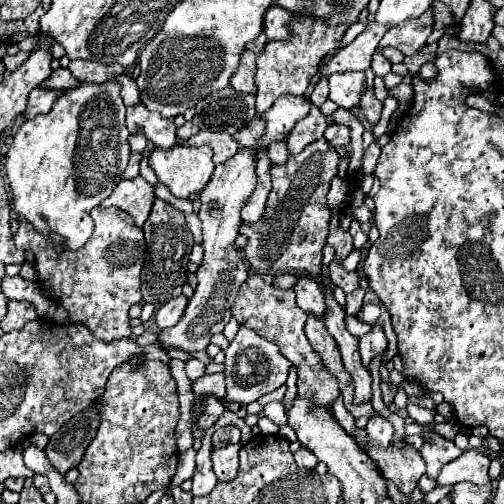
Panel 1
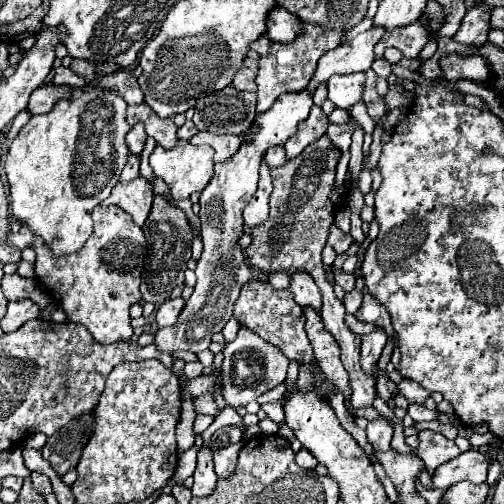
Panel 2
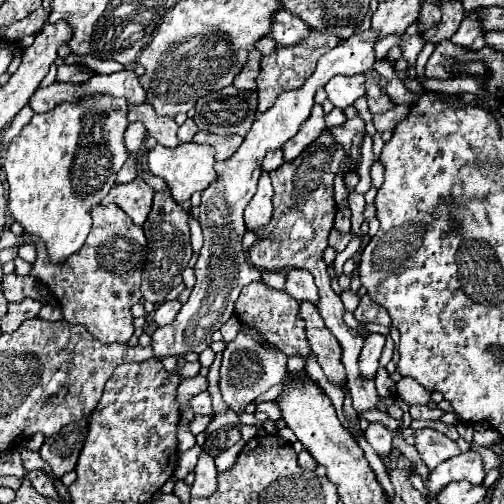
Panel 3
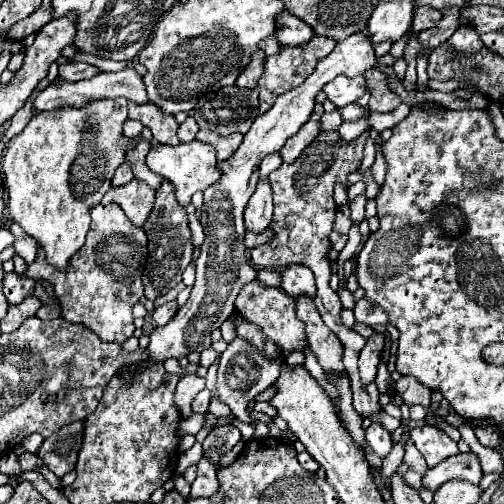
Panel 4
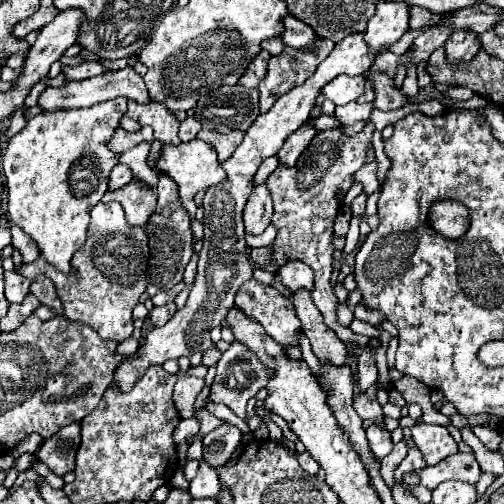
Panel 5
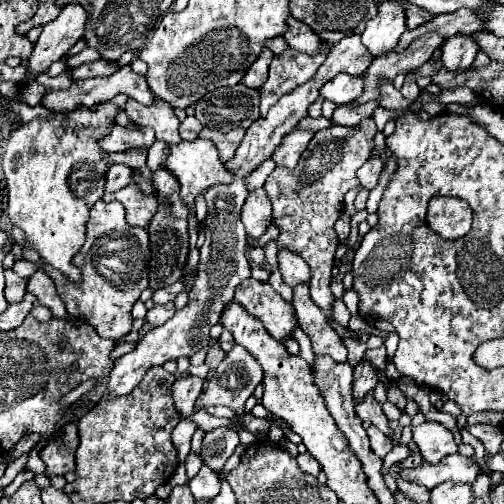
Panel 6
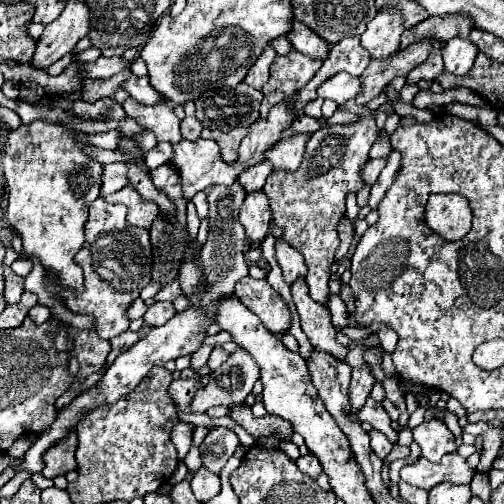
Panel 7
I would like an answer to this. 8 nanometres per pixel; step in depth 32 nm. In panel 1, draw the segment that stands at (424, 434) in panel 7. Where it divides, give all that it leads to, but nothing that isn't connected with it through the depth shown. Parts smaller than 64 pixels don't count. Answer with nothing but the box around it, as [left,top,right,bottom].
[422,434,462,480]

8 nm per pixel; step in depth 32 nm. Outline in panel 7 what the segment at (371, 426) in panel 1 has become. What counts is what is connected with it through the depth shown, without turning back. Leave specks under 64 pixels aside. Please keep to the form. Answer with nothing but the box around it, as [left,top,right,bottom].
[368,430,392,460]

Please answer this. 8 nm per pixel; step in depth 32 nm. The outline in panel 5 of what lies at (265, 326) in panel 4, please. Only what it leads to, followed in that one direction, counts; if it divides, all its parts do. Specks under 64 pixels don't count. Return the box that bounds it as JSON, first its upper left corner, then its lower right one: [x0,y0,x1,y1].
[236,280,302,348]

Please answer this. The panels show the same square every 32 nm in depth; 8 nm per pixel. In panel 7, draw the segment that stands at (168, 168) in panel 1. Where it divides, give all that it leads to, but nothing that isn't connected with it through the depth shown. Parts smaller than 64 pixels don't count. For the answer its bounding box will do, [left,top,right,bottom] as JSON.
[170,140,240,200]

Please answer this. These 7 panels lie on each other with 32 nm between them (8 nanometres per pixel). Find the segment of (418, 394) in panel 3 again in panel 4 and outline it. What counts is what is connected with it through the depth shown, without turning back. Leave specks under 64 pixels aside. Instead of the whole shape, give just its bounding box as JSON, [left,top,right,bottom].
[396,376,430,408]

